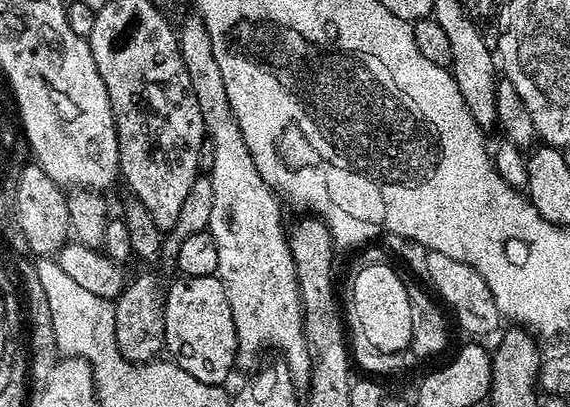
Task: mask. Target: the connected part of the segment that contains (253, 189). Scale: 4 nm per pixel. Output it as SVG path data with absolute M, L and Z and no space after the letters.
M190 16L179 26L179 41L187 76L191 76L191 88L195 88L199 100L199 112L203 112L207 140L215 146L215 164L207 175L212 189L208 231L211 236L215 236L215 244L219 248L219 268L215 276L227 292L227 304L231 304L231 320L235 320L237 366L243 368L251 365L264 350L278 350L282 354L278 355L288 366L294 382L308 383L309 375L313 372L313 356L305 335L305 311L301 309L295 260L289 247L287 222L281 219L278 195L265 183L263 176L259 176L259 168L255 168L255 160L247 148L247 140L243 140L243 132L227 100L223 76L219 73L219 64L215 61L215 52L211 52L211 36L207 36L207 28L200 18Z

